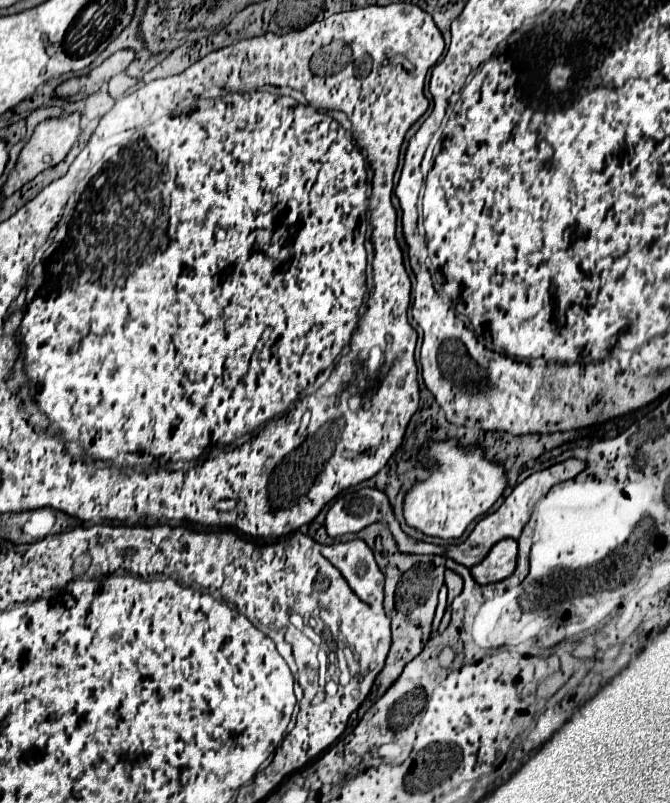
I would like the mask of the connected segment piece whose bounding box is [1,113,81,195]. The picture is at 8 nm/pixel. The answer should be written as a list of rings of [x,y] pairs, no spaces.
[[[71,113],[71,115],[63,115],[63,117],[53,117],[53,119],[45,119],[43,123],[39,123],[35,127],[33,137],[29,139],[29,143],[23,147],[19,161],[17,161],[17,169],[11,173],[11,177],[7,179],[7,183],[1,187],[3,195],[11,195],[17,189],[21,189],[21,185],[25,185],[27,181],[31,181],[35,175],[39,175],[41,171],[57,165],[59,161],[65,159],[65,155],[69,153],[69,149],[73,147],[73,143],[77,141],[77,137],[81,135],[81,113]]]

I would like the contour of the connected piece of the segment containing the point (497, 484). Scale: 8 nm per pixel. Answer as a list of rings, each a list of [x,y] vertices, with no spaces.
[[[427,441],[419,459],[425,465],[439,463],[439,469],[423,483],[415,483],[413,489],[405,495],[405,519],[411,527],[419,529],[431,537],[457,539],[463,535],[467,525],[483,515],[503,493],[505,473],[503,467],[491,463],[483,457],[479,447],[459,447],[457,441]]]

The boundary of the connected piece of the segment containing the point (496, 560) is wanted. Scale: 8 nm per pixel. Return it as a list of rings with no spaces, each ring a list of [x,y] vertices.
[[[503,539],[487,553],[487,557],[479,565],[471,567],[471,575],[481,585],[497,583],[513,575],[515,565],[517,565],[517,541]]]

